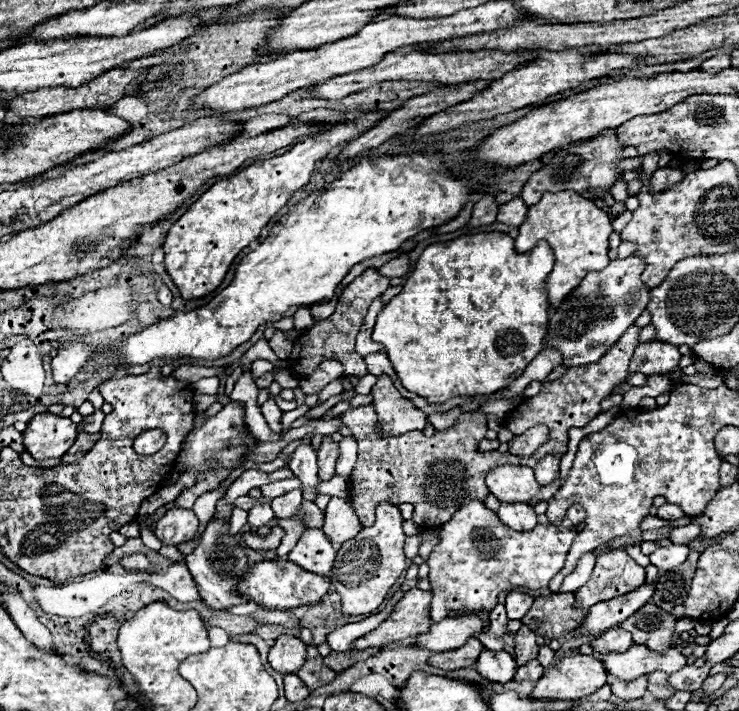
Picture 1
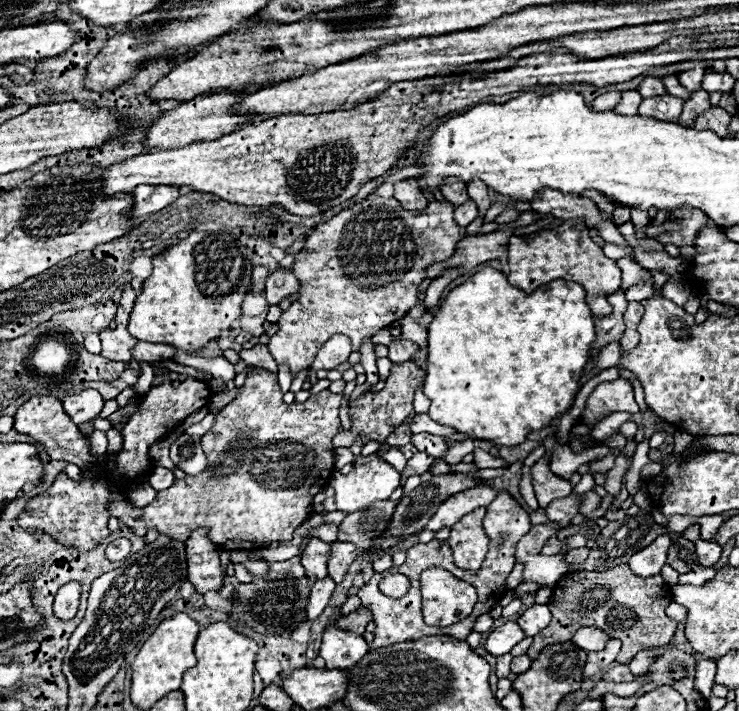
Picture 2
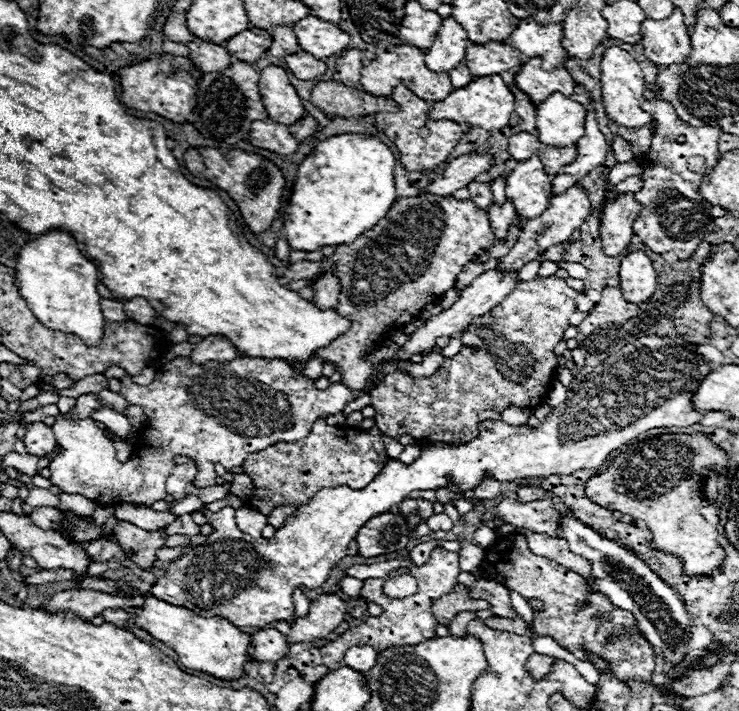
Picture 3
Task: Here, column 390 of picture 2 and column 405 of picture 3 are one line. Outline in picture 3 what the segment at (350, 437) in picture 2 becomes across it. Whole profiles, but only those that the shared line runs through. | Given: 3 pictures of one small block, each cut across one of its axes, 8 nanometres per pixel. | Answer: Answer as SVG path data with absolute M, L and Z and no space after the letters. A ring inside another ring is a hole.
M556 276L520 282L520 286L516 286L504 302L500 302L488 314L478 316L472 320L472 324L468 324L468 328L464 328L460 334L462 350L452 358L444 358L444 364L432 376L412 378L404 368L400 368L388 374L384 382L372 390L370 406L374 406L378 412L378 428L392 438L410 434L422 444L464 444L478 436L478 414L484 410L502 412L508 406L542 406L554 382L554 370L558 368L554 348L562 340L564 330L570 326L570 316L576 312L576 296L578 292Z

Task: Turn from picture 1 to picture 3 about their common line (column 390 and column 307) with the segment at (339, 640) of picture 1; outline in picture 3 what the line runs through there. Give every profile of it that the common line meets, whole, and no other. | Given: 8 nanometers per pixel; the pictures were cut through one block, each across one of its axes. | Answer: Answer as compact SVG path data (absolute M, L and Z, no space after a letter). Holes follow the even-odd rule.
M296 588L296 592L294 592L294 606L296 606L296 618L300 618L300 616L306 616L306 614L308 614L310 600L308 600L306 592L302 592L300 588Z

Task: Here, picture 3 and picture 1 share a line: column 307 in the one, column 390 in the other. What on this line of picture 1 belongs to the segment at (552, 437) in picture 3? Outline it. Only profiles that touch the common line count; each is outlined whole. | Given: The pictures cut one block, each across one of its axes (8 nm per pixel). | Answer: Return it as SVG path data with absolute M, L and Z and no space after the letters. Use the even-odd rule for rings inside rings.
M384 502L376 508L376 522L368 528L362 528L352 540L342 544L332 570L332 584L342 598L342 612L352 616L372 614L406 570L406 558L402 550L406 536L402 532L402 522L404 520L398 506Z

